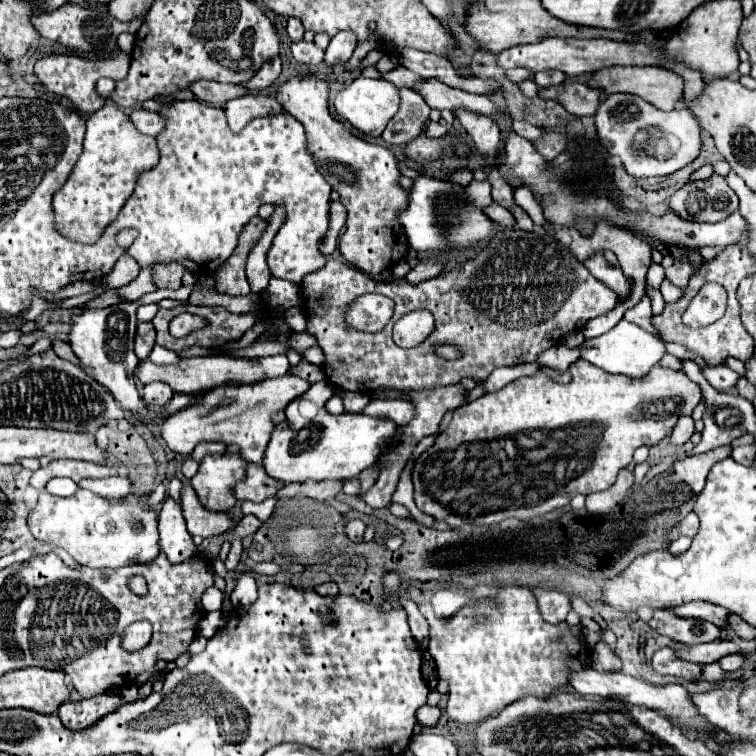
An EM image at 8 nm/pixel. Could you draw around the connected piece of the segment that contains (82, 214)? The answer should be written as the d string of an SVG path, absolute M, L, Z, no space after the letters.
M108 101L102 109L86 119L84 151L62 189L54 193L52 209L60 233L80 243L94 243L102 231L118 217L140 175L156 167L158 161L160 153L156 139L140 133L134 127L130 115Z

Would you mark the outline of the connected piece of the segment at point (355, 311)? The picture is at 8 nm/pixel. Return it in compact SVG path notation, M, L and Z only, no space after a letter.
M364 295L346 307L344 319L348 327L356 331L378 333L390 321L392 311L394 311L394 301L386 299L384 295Z

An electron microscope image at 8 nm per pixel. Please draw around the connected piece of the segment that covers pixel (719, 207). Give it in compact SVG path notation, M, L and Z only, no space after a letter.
M714 173L706 181L692 181L670 197L670 207L688 221L716 223L738 209L738 197L726 179Z

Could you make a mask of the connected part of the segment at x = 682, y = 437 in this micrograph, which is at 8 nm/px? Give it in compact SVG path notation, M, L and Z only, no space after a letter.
M680 417L668 439L670 439L670 443L680 445L680 443L688 441L692 437L692 433L694 433L694 421L692 421L692 417Z

